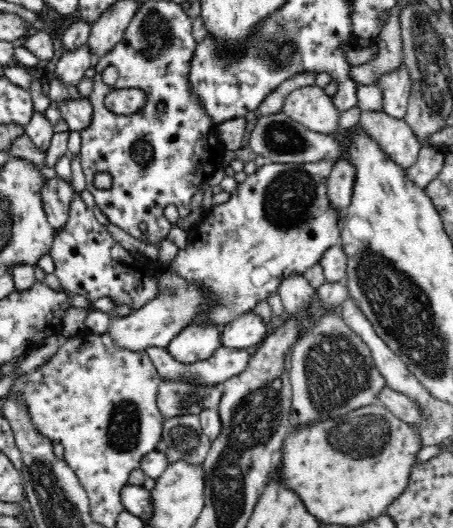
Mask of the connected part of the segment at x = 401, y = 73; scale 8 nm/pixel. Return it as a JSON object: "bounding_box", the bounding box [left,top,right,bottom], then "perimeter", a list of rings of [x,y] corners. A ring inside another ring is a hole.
{"bounding_box":[372,54,412,119],"perimeter":[[[403,54],[400,66],[376,76],[372,84],[382,91],[382,111],[392,118],[404,119],[411,97],[412,81],[410,71],[403,62]]]}

